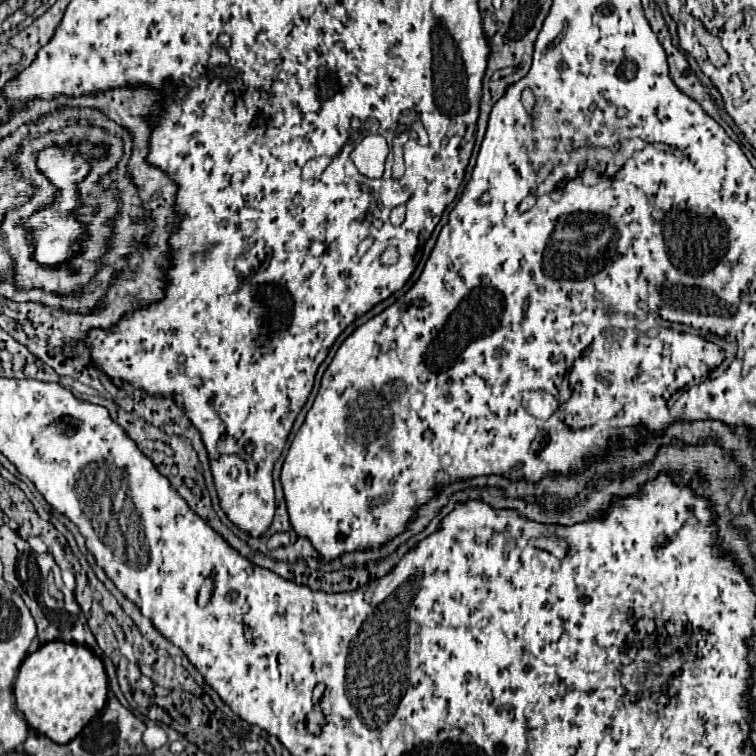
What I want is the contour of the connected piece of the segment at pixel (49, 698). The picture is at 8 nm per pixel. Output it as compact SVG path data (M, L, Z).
M54 640L40 646L20 666L14 684L16 706L26 722L56 744L68 744L80 730L98 715L107 703L108 676L104 664L88 648Z

